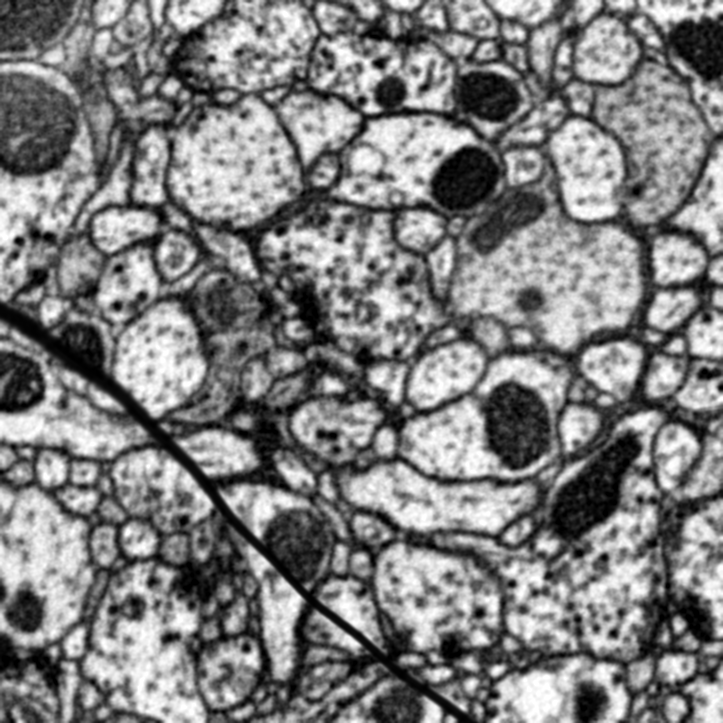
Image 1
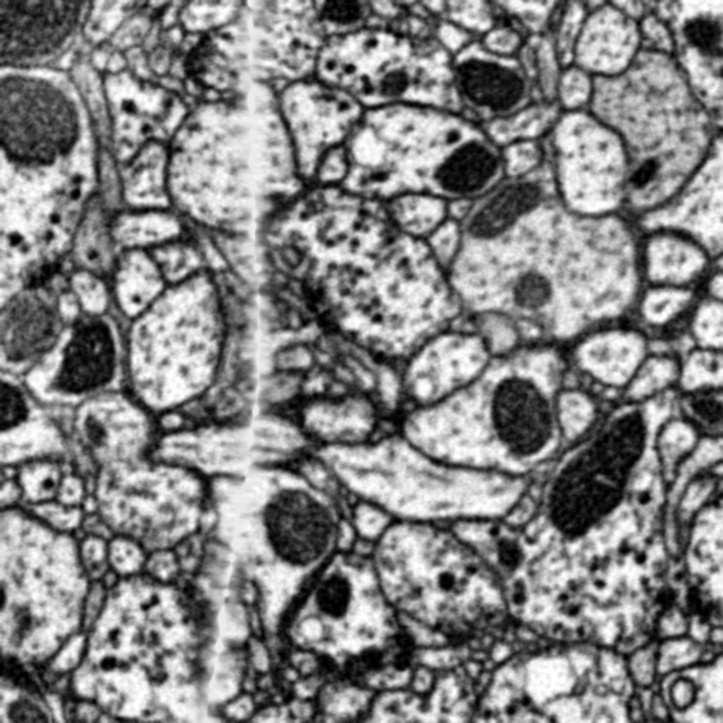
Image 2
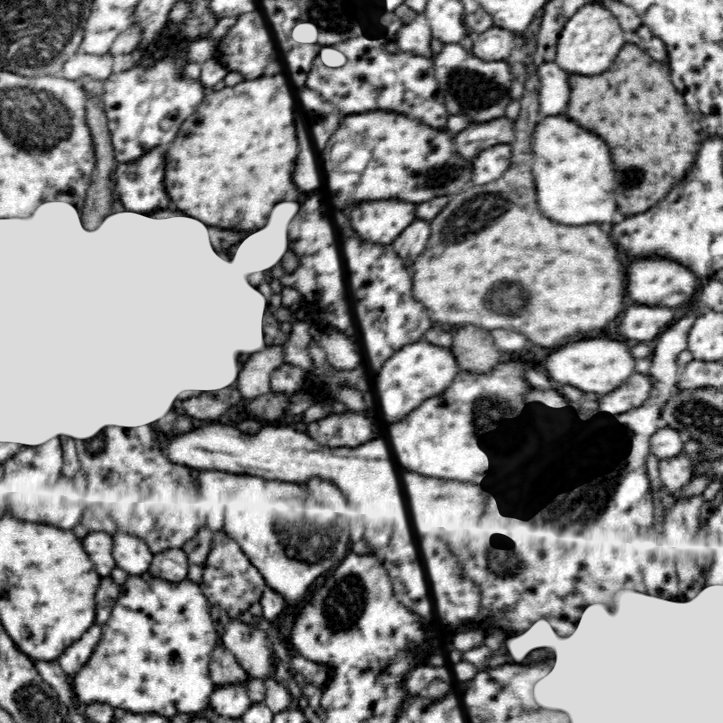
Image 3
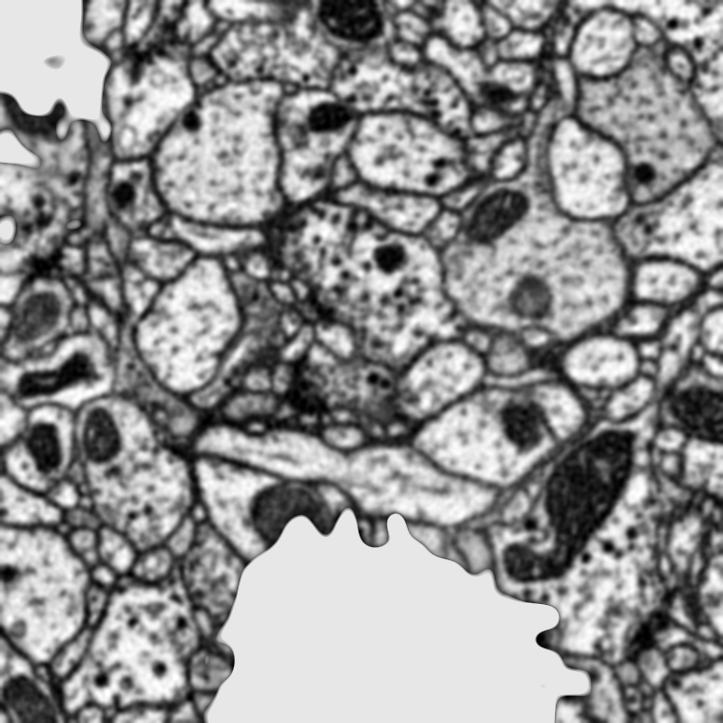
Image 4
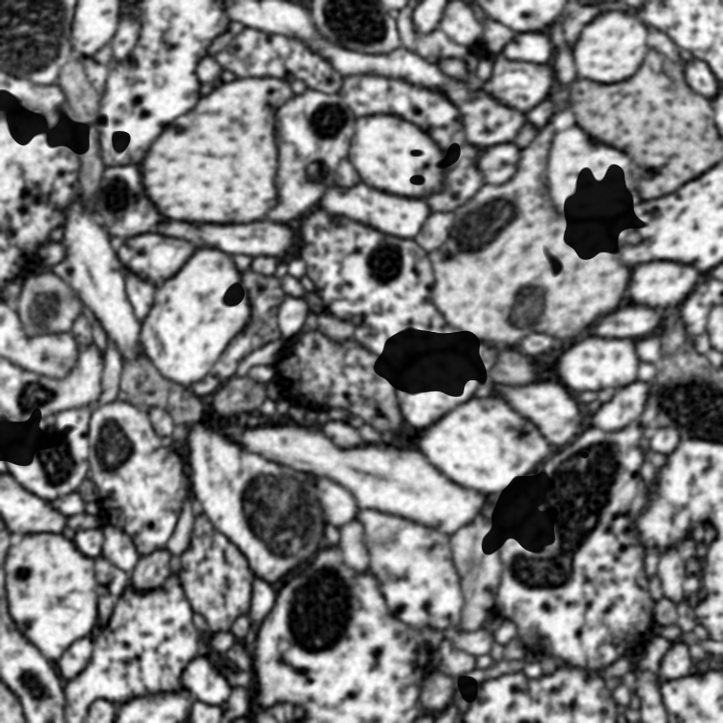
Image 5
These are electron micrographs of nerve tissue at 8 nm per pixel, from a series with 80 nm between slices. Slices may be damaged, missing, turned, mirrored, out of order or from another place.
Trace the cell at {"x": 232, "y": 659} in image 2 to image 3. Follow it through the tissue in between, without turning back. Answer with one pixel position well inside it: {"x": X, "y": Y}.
{"x": 231, "y": 701}

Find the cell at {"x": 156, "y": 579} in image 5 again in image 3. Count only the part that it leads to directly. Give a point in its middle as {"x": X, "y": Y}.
{"x": 173, "y": 564}

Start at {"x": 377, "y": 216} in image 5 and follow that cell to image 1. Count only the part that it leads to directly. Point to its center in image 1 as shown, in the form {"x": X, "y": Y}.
{"x": 419, "y": 229}

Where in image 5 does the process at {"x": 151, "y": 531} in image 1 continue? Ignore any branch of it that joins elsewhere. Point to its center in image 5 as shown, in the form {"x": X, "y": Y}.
{"x": 118, "y": 547}

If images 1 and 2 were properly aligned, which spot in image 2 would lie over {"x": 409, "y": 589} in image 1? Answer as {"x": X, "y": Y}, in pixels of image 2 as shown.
{"x": 416, "y": 574}

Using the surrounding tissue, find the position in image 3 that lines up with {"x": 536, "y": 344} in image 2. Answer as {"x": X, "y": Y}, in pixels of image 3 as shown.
{"x": 513, "y": 351}

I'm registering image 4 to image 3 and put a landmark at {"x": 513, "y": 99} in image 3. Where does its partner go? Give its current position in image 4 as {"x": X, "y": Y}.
{"x": 531, "y": 101}

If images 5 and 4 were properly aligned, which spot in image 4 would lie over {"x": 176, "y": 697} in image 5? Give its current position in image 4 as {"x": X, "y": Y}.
{"x": 175, "y": 695}

